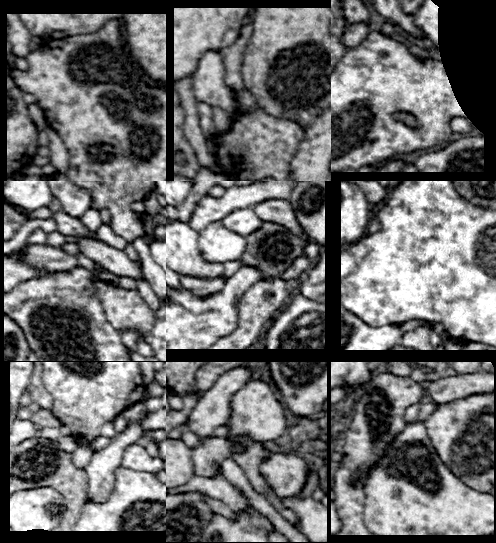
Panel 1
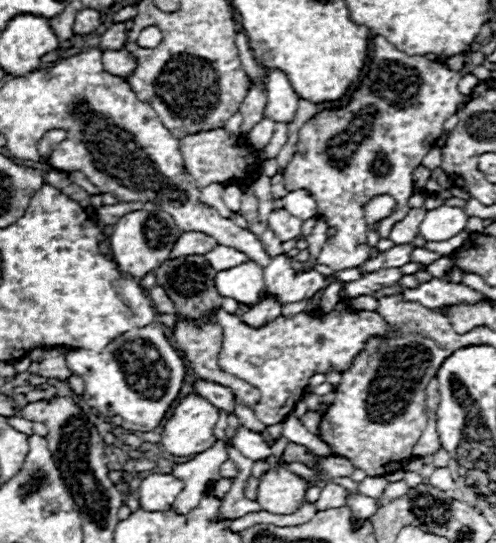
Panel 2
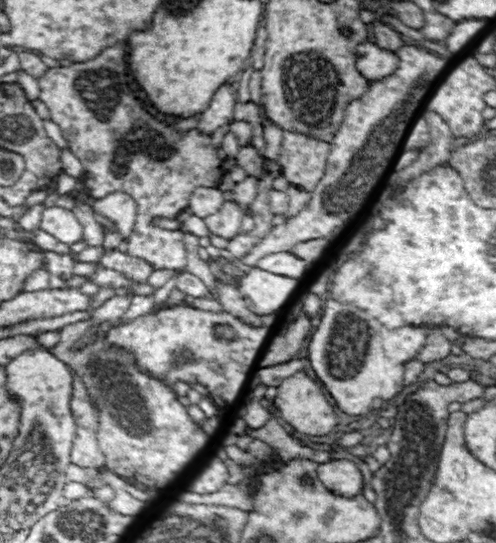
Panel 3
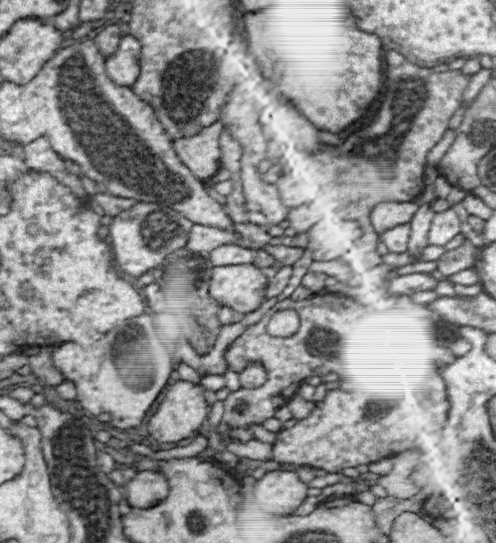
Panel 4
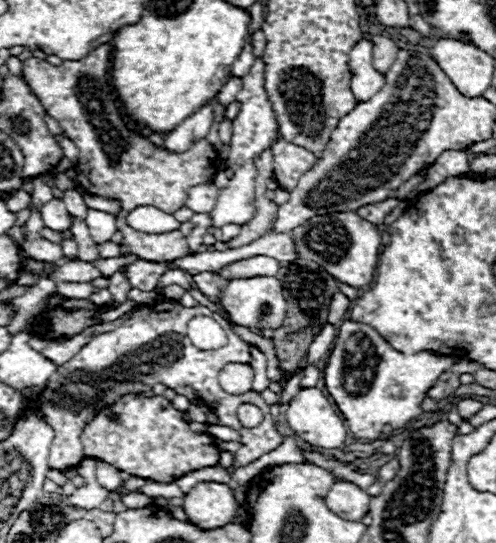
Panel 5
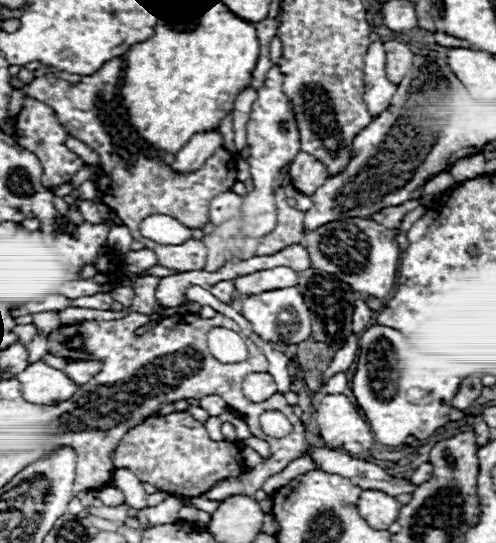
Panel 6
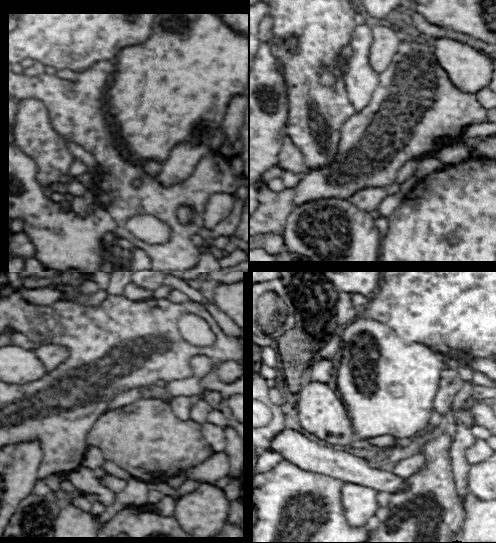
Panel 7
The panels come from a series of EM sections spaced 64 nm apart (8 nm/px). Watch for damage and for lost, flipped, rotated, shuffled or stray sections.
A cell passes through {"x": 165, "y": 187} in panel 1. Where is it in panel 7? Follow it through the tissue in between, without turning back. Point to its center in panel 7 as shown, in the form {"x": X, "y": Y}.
{"x": 218, "y": 209}

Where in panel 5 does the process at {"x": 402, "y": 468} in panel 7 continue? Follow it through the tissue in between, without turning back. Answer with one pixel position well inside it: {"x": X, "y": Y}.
{"x": 387, "y": 472}

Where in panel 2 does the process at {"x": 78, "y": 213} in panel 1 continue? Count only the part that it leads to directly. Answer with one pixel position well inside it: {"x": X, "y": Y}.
{"x": 403, "y": 233}

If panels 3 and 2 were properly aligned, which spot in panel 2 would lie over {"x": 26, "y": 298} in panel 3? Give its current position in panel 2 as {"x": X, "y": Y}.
{"x": 479, "y": 293}

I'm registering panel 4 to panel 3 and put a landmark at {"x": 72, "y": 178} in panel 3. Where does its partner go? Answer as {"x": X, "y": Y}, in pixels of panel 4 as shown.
{"x": 432, "y": 184}

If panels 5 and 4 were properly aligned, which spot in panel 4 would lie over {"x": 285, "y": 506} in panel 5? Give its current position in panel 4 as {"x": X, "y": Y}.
{"x": 206, "y": 498}

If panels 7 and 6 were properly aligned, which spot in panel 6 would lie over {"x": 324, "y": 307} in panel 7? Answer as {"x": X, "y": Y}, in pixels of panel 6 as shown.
{"x": 341, "y": 316}

